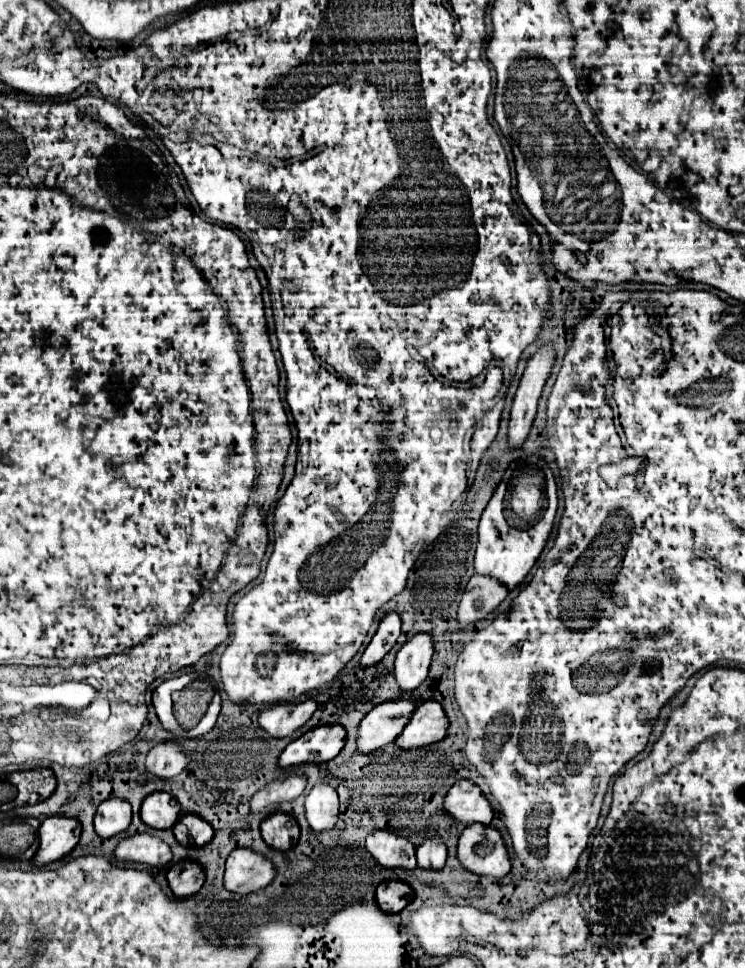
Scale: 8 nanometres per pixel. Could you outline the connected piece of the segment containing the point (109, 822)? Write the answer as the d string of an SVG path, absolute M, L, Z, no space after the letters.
M107 799L99 805L95 815L95 831L101 839L111 839L131 825L131 805L119 799Z

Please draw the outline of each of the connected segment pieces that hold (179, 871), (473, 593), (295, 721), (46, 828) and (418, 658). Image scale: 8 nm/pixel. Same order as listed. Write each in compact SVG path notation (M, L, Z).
M179 861L169 867L167 871L167 881L175 897L185 899L195 895L203 887L203 869L195 865L195 861Z
M473 575L467 583L467 589L457 607L457 623L461 629L467 625L475 625L477 621L491 615L499 603L507 597L507 589L499 585L493 577Z
M307 699L303 703L287 703L287 705L275 705L259 715L259 725L271 735L271 737L289 737L297 729L301 729L307 719L315 713L317 703L313 699Z
M47 817L39 827L39 849L33 857L33 865L43 867L47 863L67 857L79 843L81 825L67 817Z
M425 633L409 639L395 657L395 679L403 693L415 691L429 673L429 663L433 655L433 639Z

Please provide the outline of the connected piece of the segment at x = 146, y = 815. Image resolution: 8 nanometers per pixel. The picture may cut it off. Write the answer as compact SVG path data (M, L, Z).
M151 793L141 805L141 819L153 829L171 829L179 821L179 803L169 793Z

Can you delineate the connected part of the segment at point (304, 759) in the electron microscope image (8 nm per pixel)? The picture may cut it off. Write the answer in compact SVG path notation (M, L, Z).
M323 725L307 731L291 741L277 759L279 769L289 769L303 763L327 763L343 749L345 729L339 725Z

